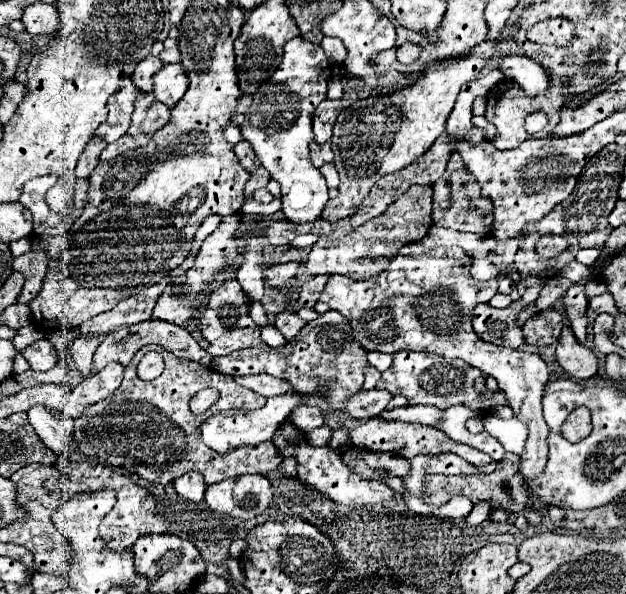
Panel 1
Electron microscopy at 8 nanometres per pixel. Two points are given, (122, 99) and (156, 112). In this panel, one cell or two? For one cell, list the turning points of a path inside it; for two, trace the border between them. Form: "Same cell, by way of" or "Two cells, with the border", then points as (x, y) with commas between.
Two cells, with the border (108, 144), (120, 139), (130, 128), (134, 101), (139, 92)

